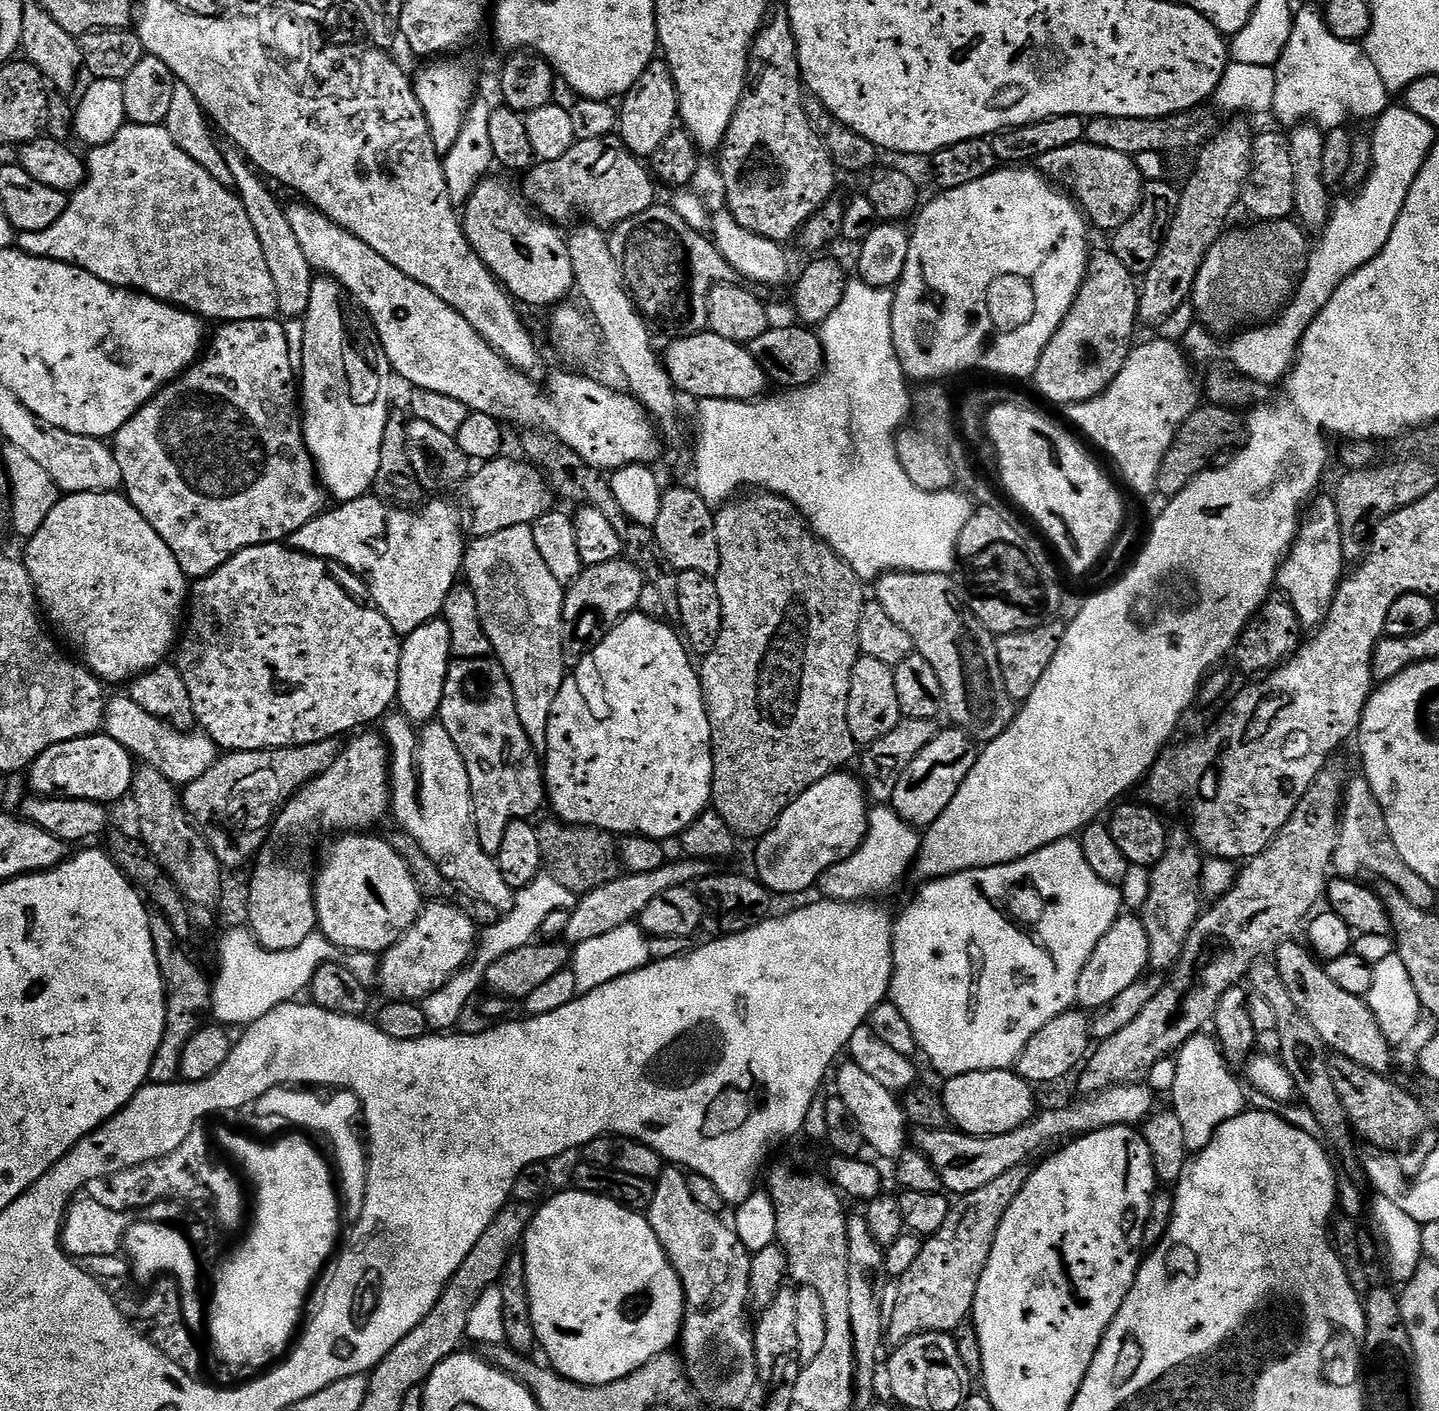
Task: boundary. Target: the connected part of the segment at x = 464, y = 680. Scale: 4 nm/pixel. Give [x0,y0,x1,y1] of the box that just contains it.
[438,582,546,857]

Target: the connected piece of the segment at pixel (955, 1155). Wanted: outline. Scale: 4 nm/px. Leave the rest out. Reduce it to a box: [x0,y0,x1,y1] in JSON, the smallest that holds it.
[910,1082,1158,1197]

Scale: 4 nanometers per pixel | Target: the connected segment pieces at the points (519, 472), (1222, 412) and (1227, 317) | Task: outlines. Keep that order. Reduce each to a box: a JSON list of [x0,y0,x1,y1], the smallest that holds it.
[[462,460,554,537],[1156,406,1246,498],[1190,219,1310,334]]

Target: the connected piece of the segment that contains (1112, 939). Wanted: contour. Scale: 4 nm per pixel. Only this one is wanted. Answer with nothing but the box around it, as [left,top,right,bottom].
[1076,914,1150,1010]

